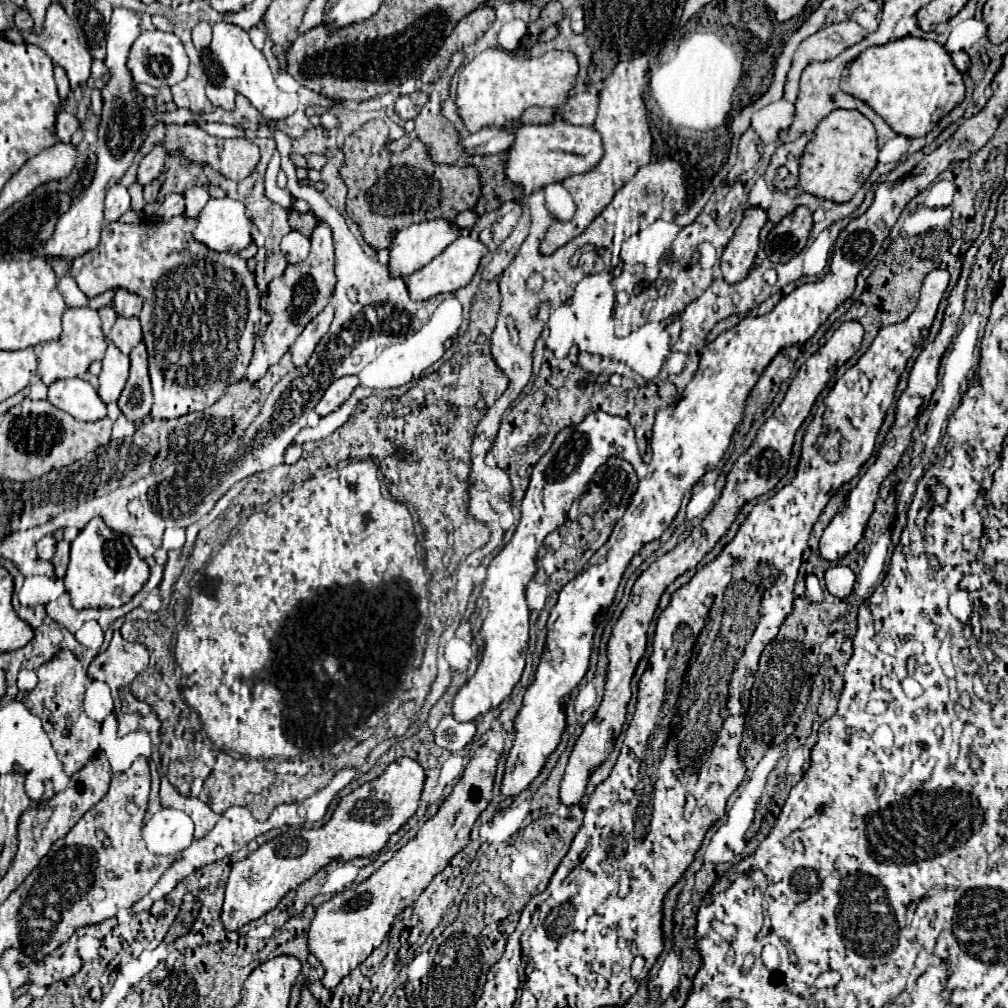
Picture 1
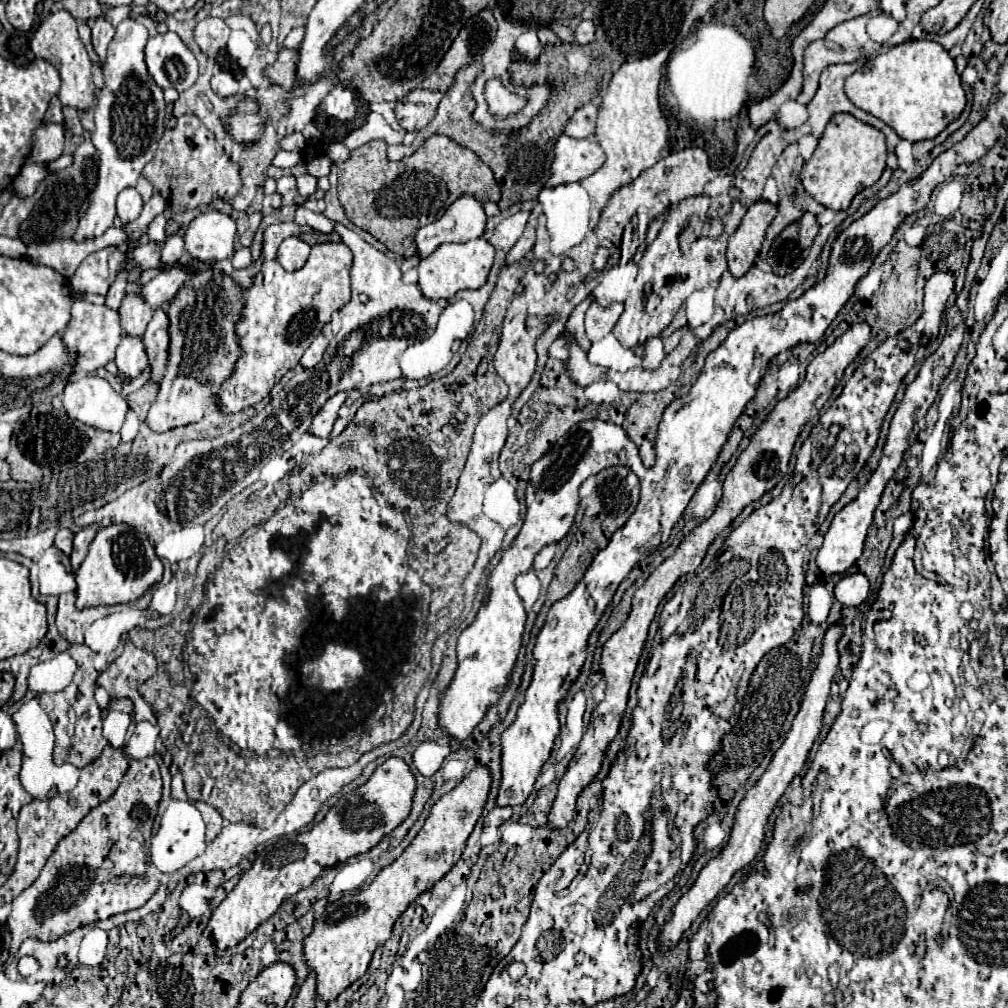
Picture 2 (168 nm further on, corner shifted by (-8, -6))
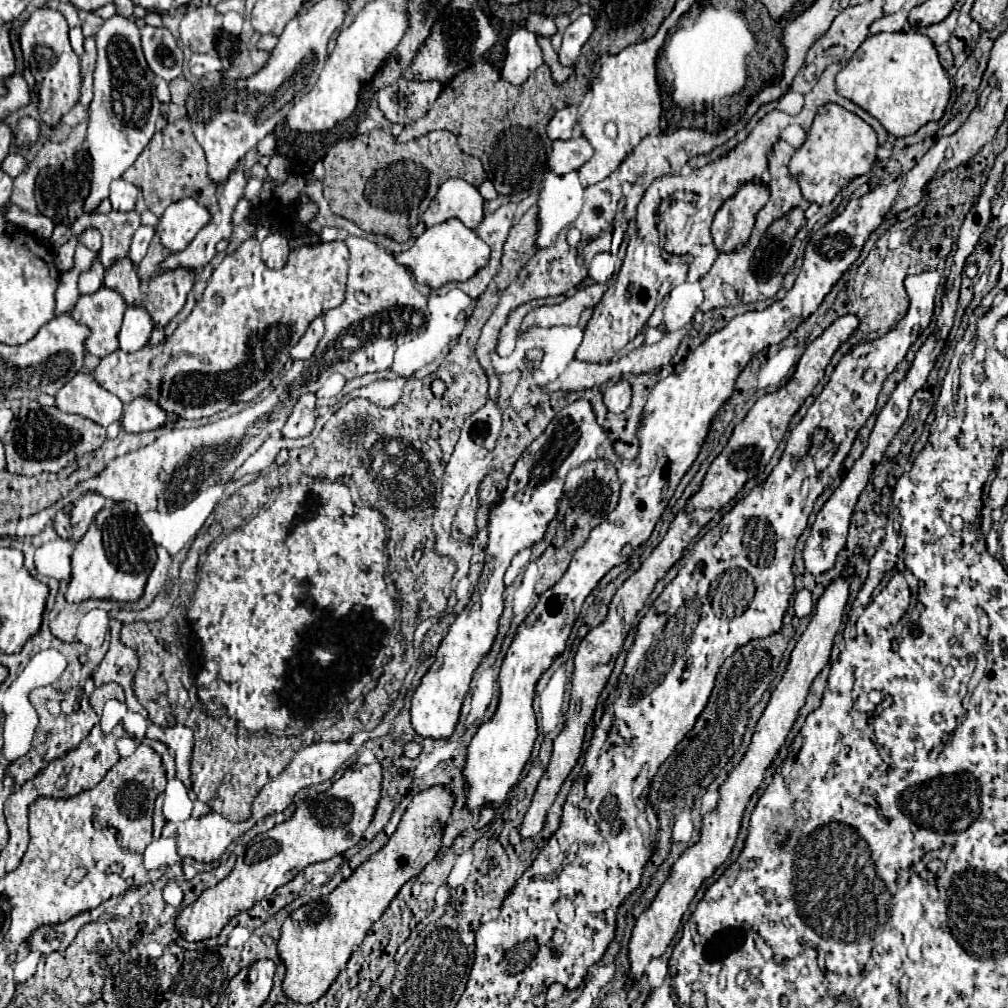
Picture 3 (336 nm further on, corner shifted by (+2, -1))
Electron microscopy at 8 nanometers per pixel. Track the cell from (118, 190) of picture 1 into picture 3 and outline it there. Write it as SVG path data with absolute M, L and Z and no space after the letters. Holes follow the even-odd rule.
M122 178L114 180L112 186L110 186L110 202L112 202L112 208L118 210L118 212L130 212L134 210L134 204L136 204L136 198L138 198L138 188Z

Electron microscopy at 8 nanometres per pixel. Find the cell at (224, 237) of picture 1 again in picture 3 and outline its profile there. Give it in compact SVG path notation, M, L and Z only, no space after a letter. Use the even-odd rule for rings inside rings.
M182 198L164 210L154 230L164 248L170 252L182 252L206 222L210 222L208 210L194 202L194 198Z

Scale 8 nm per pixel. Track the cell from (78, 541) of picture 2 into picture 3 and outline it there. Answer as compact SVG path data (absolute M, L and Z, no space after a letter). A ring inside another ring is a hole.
M88 492L88 494L80 496L80 500L74 504L74 508L70 512L70 516L72 516L72 540L74 542L78 542L86 534L90 522L94 520L94 516L98 514L98 510L102 506L104 506L104 498L96 492Z

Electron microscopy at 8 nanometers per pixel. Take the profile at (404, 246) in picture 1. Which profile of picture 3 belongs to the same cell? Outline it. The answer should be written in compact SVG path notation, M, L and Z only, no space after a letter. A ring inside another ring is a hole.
M450 178L442 182L438 194L434 196L434 200L430 202L428 210L422 214L420 220L426 226L434 226L450 218L458 218L464 226L474 230L484 218L482 206L484 198L480 196L476 186L460 178Z

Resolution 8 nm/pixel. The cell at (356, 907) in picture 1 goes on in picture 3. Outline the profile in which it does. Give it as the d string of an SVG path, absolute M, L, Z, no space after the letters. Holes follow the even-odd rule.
M432 786L412 798L386 846L362 862L328 896L294 910L282 924L278 956L286 966L284 994L300 1004L316 1002L336 980L352 952L362 944L370 926L382 916L400 886L418 876L440 850L440 838L450 818L454 796L444 786Z

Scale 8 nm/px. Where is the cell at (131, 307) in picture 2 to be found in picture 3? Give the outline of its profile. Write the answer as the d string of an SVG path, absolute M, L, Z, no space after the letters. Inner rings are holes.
M128 256L116 260L104 272L104 286L110 286L110 288L118 290L126 298L126 304L128 306L132 306L134 302L142 302L140 280L138 280L136 270L134 270L134 264L130 262Z

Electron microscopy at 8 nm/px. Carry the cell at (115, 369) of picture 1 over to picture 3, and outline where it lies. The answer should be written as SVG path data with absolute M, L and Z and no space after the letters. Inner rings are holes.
M142 304L128 306L124 314L122 330L118 334L120 350L126 350L126 352L140 350L150 340L152 330L154 330L154 320L150 312Z

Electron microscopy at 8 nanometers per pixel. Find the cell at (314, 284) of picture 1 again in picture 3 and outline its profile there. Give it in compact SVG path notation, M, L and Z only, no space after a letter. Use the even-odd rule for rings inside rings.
M255 237L248 238L212 272L202 298L192 314L178 324L172 336L156 346L146 344L136 352L116 350L104 356L94 368L92 378L104 390L116 394L122 404L130 404L136 396L150 396L162 410L176 414L178 418L210 418L234 402L250 402L272 384L272 378L284 368L290 348L302 338L310 322L326 310L342 304L346 274L348 248L340 240L300 246L290 252L284 268L270 270L261 260L260 242Z

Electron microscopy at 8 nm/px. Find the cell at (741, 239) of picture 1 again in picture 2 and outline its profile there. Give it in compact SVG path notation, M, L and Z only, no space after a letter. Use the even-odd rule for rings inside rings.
M756 201L744 215L742 225L732 235L728 243L728 253L726 253L728 269L736 279L744 277L754 265L754 259L758 257L764 241L764 233L768 225L774 221L776 213L778 213L776 205L768 201Z

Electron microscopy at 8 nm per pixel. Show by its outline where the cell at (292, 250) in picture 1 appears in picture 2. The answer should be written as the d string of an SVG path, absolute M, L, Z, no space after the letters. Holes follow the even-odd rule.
M288 237L282 241L278 249L278 263L286 271L298 271L306 265L310 257L310 245L304 243L300 237Z

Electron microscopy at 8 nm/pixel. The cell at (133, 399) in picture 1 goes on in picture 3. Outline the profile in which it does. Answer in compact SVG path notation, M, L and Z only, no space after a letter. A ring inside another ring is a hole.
M176 268L154 276L144 292L144 306L154 318L154 326L166 326L184 306L194 284L194 270Z

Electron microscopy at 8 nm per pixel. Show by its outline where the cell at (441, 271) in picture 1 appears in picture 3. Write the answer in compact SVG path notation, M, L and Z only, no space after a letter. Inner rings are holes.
M450 218L442 224L426 228L422 236L416 238L414 246L408 252L394 254L398 264L404 264L414 274L416 282L428 284L430 288L440 288L448 282L464 282L472 278L480 268L488 264L490 246L470 228L466 228L458 218Z

